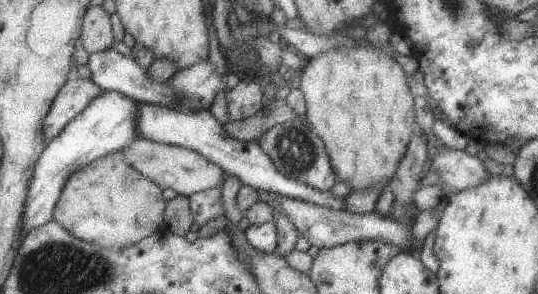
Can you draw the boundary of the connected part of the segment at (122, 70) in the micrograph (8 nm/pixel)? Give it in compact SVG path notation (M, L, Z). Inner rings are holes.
M114 48L106 50L106 52L98 52L98 54L90 54L86 66L90 68L92 74L92 82L96 86L102 88L102 92L120 92L132 100L136 100L138 104L152 104L152 106L164 106L164 108L172 108L178 110L182 108L180 98L176 94L176 90L172 88L170 80L168 82L156 82L146 68L142 68L136 60L116 52Z

